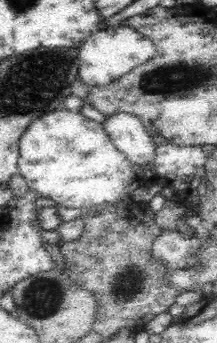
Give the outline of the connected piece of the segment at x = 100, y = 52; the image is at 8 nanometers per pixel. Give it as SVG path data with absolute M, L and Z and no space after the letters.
M110 26L92 34L79 48L78 76L80 82L90 89L106 88L124 74L128 74L136 65L146 62L156 54L156 47L152 41L144 38L139 32L128 26Z

